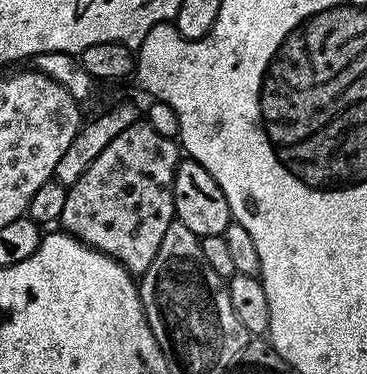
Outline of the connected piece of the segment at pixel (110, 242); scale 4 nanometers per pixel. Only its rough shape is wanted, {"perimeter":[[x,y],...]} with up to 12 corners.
{"perimeter":[[129,126],[67,188],[62,231],[149,270],[180,145]]}

